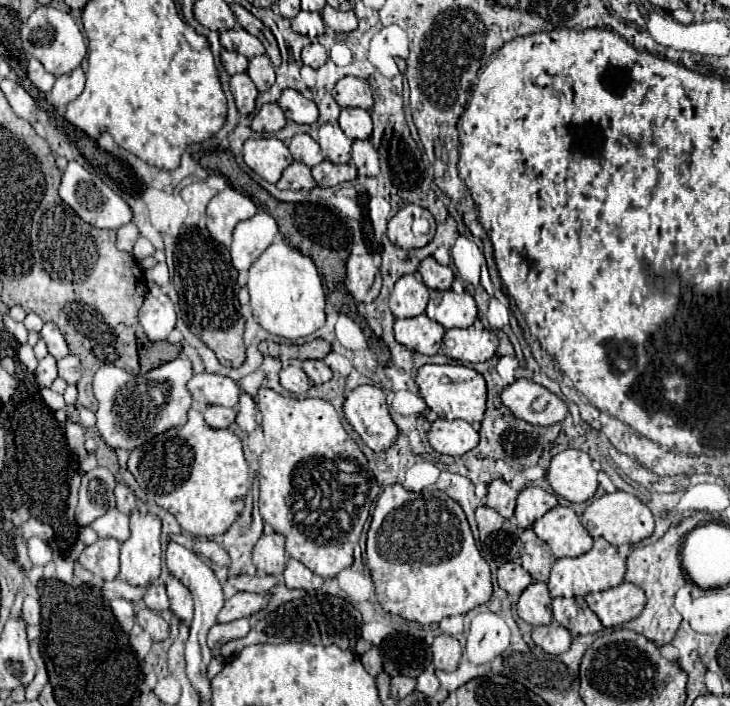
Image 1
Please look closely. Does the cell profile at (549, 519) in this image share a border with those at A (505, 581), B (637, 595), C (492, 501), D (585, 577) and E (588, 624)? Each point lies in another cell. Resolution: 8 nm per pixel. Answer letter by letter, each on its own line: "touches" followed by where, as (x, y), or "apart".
A: apart
B: apart
C: apart
D: touches (580, 555)
E: apart

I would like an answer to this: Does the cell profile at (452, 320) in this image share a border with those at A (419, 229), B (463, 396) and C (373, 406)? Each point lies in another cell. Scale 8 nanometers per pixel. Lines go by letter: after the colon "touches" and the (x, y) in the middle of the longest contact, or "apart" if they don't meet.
A: apart
B: apart
C: apart

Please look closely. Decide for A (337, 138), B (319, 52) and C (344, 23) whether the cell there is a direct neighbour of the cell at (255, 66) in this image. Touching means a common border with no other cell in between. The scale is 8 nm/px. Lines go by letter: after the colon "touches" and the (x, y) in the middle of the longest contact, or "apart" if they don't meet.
A: apart
B: apart
C: apart

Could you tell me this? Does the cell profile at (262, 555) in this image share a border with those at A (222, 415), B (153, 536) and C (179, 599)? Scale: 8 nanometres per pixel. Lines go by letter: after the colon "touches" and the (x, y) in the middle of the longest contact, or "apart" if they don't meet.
A: apart
B: apart
C: apart

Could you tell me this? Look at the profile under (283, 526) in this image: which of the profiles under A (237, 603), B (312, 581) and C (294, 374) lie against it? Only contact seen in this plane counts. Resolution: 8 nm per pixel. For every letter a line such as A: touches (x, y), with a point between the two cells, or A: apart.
A: apart
B: touches (305, 566)
C: touches (296, 396)

